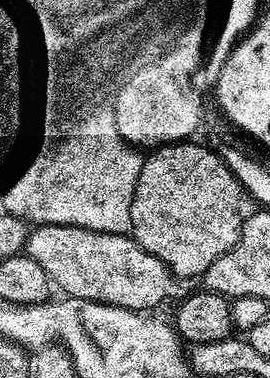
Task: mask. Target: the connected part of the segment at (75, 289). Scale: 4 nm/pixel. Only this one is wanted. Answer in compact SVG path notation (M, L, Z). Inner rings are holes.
M40 224L29 229L24 252L40 262L51 281L57 287L59 284L66 296L75 296L81 300L115 304L133 312L149 313L151 310L158 310L165 300L185 300L192 291L189 279L178 276L164 262L160 262L160 258L148 254L148 250L140 247L129 235L98 233L96 230L84 230L71 224Z

